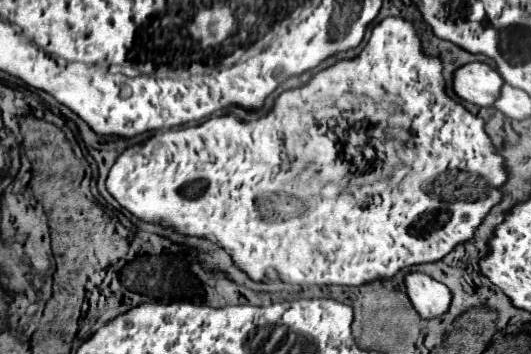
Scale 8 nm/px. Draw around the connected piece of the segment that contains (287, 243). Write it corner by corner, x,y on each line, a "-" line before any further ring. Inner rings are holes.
389,16
382,19
378,25
374,25
366,47
360,51
358,57
342,59
340,63
314,73
308,83
280,93
274,101
274,107
266,115
250,119
250,121
240,119
234,113
210,117
202,125
158,131
156,135
152,135
148,139
148,143
128,147
124,153
118,155
116,163
112,165
112,169
108,173
106,189
124,209
128,209
140,221
154,223
154,225
160,225
164,229
172,229
184,237
200,237
200,239
210,239
210,241
218,243
224,251
230,253
234,265
242,273
246,273
252,281
258,281
258,283
266,281
268,271
272,271
272,269
278,273
278,279
282,283
300,285
300,287
312,287
312,285
360,287
360,285
372,283
376,279
378,281
392,279
404,267
412,267
418,263
442,261
458,243
470,241
474,237
474,233
478,231
478,227
482,225
484,217
492,211
494,205
498,205
502,201
502,185
508,181
506,159
500,155
500,151
492,143
490,135
486,133
486,121
480,119
478,115
470,113
464,105
456,103
452,97
446,95
442,69
444,69
444,65
442,65
442,59
438,55
424,53
422,39
416,31
416,25
404,17
-
392,31
404,31
404,37
392,37
-
392,51
394,51
394,61
390,61
-
398,55
402,57
402,61
396,61
-
380,97
390,97
390,105
378,105
378,107
380,107
380,111
390,115
388,123
392,127
400,127
398,133
400,133
400,139
404,141
404,144
411,144
411,139
405,138
405,122
411,121
409,134
414,134
415,142
418,143
418,159
416,161
404,163
403,166
399,166
399,161
385,164
388,161
384,155
384,147
380,147
380,149
374,147
372,127
380,127
380,121
376,121
378,111
374,107
374,99
380,99

